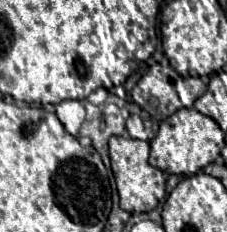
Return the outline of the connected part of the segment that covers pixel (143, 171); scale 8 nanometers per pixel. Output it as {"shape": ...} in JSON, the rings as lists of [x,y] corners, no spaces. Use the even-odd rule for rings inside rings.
{"shape":[[[113,136],[109,140],[109,154],[111,154],[111,170],[115,174],[115,182],[121,198],[121,208],[131,214],[155,210],[165,196],[165,176],[159,168],[153,168],[147,162],[149,142],[133,140],[129,136]]]}

